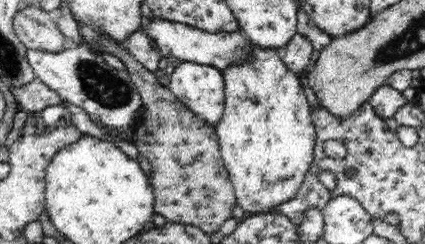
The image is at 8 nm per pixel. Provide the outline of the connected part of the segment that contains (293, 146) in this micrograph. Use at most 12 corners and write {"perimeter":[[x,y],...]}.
{"perimeter":[[276,49],[221,69],[216,127],[237,205],[296,195],[317,136]]}

